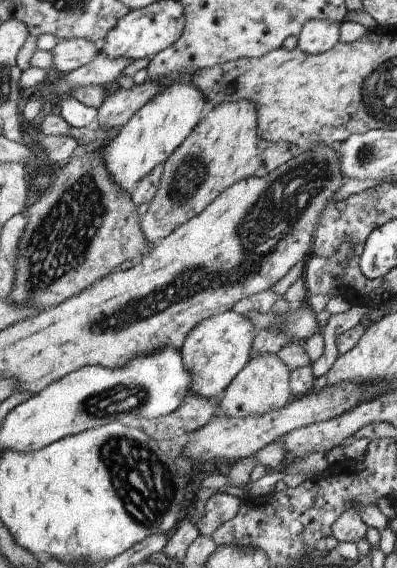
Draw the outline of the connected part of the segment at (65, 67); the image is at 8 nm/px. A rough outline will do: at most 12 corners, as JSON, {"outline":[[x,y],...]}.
{"outline":[[86,38],[62,39],[52,51],[54,69],[76,71],[104,53]]}

